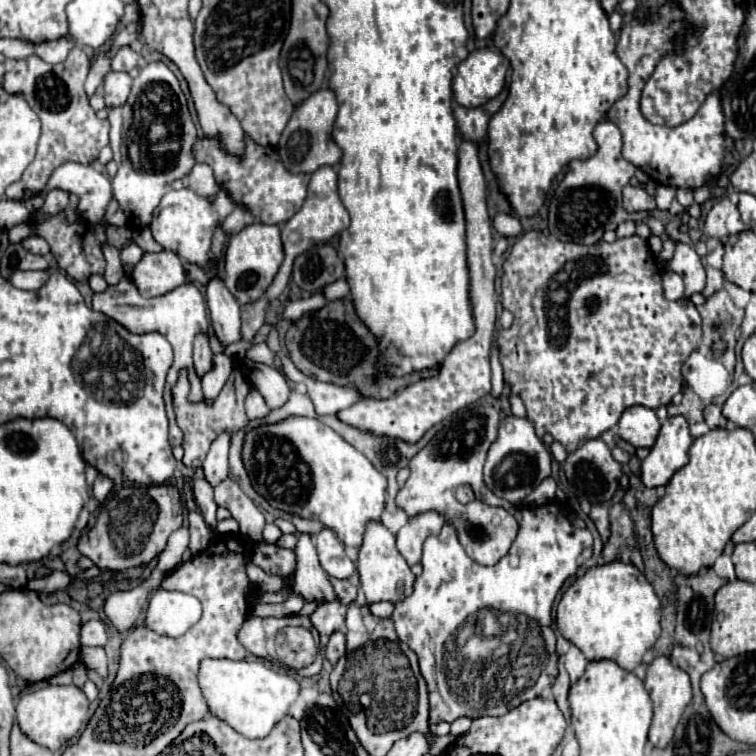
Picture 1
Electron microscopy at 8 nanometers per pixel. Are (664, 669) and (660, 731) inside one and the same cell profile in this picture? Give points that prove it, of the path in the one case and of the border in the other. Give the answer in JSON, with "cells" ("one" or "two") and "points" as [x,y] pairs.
{"cells":"one","points":[[663,713]]}

